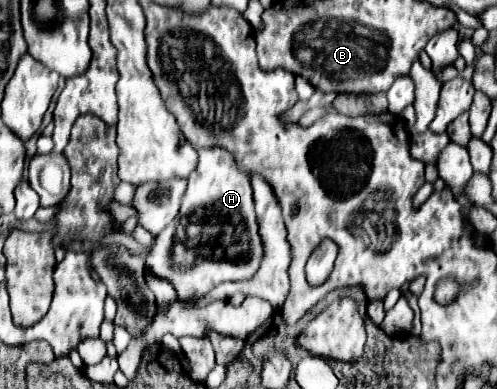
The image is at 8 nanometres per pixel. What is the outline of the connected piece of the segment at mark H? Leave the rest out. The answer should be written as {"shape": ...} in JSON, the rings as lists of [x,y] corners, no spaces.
{"shape":[[[222,146],[200,148],[198,156],[200,162],[188,178],[188,190],[180,212],[180,220],[200,222],[200,244],[194,248],[196,256],[186,254],[184,260],[192,262],[176,262],[174,246],[178,222],[174,222],[158,234],[158,240],[146,258],[146,266],[154,274],[170,278],[180,300],[194,296],[202,298],[224,280],[250,278],[256,274],[262,262],[262,236],[254,212],[250,178],[242,168],[238,168],[232,152]]]}

